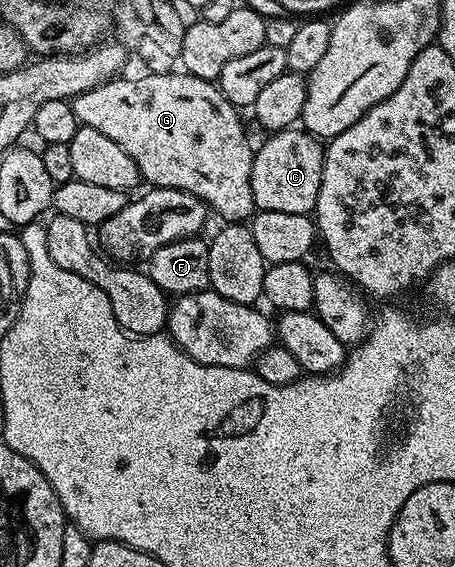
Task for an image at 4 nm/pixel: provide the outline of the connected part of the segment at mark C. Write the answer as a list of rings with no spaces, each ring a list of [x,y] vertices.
[[[298,127],[286,128],[266,137],[263,145],[254,149],[251,157],[251,189],[256,209],[282,210],[285,214],[314,213],[317,194],[321,190],[321,170],[323,169],[324,145],[306,130]]]

